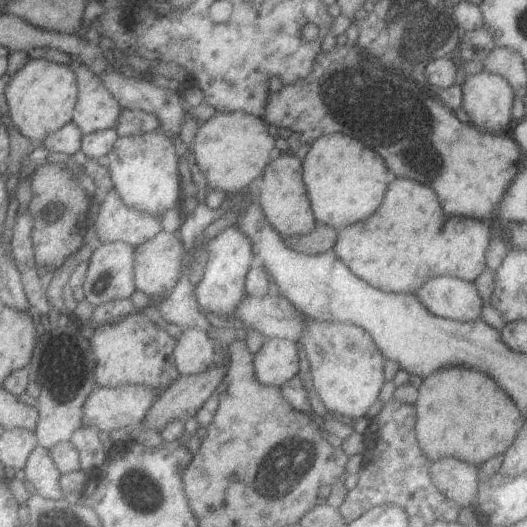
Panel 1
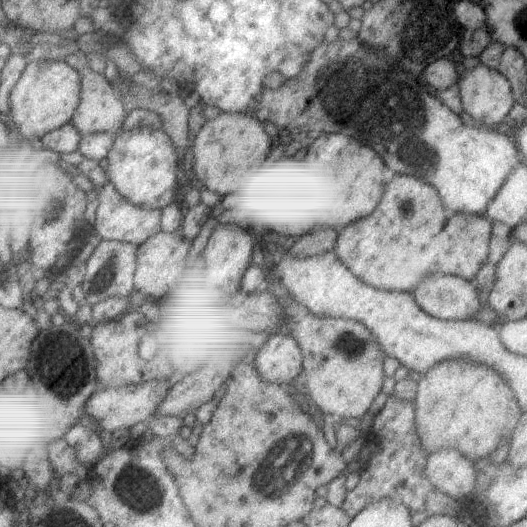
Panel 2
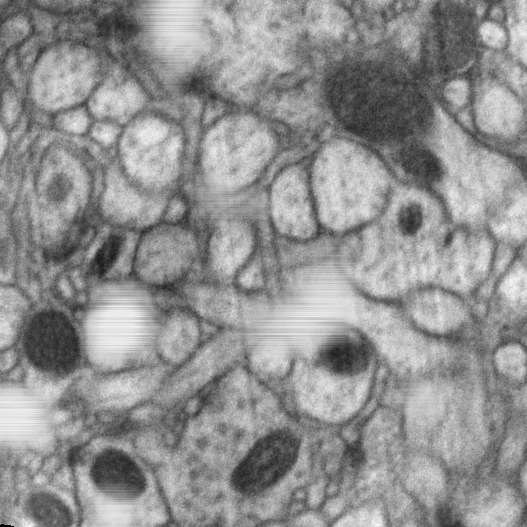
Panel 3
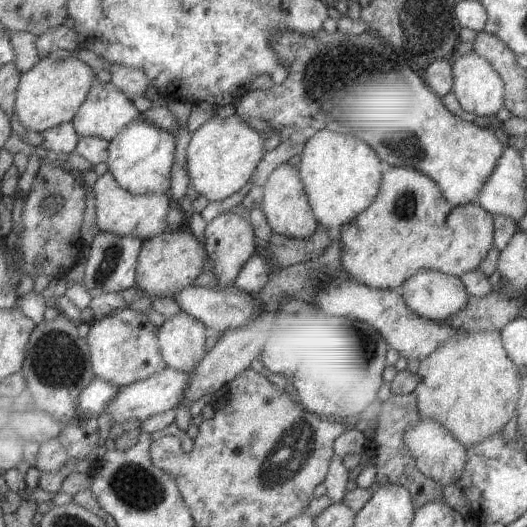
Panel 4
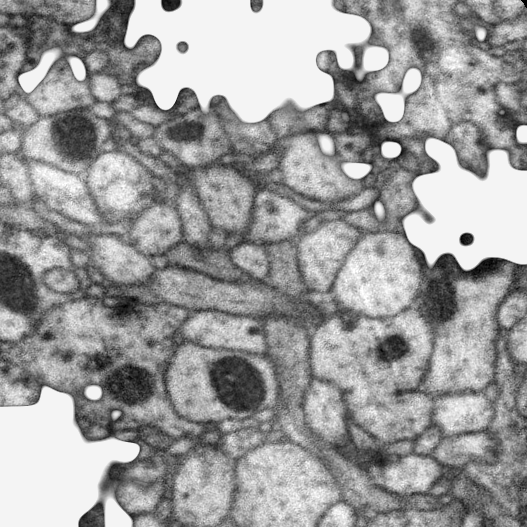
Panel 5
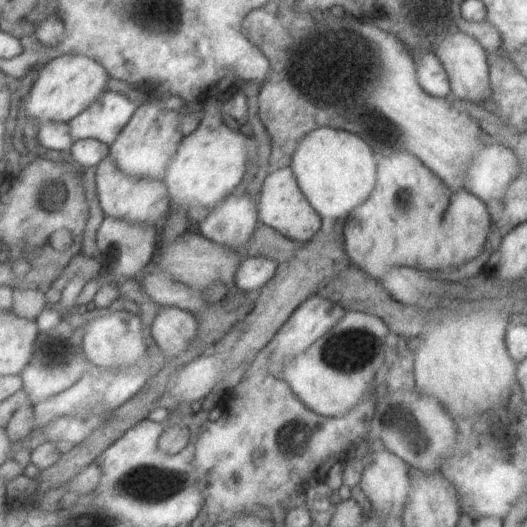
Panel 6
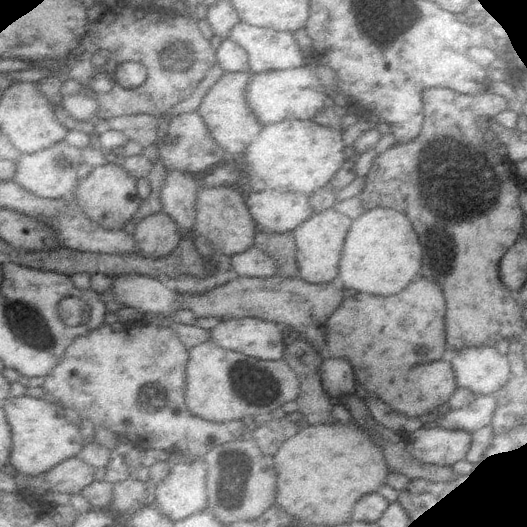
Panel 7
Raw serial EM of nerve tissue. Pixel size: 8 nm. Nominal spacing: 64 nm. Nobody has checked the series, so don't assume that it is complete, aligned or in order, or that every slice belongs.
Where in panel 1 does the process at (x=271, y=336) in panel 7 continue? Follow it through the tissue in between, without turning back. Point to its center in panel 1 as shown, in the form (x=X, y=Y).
(x=276, y=363)

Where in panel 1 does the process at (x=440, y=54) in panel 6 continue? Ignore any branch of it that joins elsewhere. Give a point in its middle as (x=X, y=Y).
(x=487, y=99)

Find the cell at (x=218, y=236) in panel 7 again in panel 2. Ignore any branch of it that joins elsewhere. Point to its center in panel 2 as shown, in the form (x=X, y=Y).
(x=162, y=260)

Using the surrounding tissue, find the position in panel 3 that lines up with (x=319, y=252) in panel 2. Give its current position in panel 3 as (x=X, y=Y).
(x=320, y=257)

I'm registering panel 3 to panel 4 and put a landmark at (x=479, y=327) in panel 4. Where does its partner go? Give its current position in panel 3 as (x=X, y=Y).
(x=472, y=346)

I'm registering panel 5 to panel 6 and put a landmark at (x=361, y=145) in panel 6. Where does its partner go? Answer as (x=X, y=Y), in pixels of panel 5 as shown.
(x=416, y=282)

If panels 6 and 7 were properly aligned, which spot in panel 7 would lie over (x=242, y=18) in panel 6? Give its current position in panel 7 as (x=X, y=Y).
(x=435, y=87)

